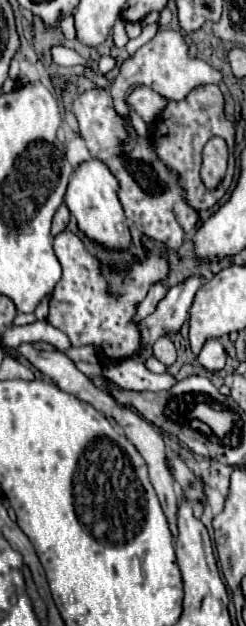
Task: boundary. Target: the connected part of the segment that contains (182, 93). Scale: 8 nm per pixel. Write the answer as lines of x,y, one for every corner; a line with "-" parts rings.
161,30
155,34
153,40
149,40
145,46
141,46
129,60
125,60
119,68
119,76
115,78
113,86
111,86
111,98
113,98
113,106
117,110
117,114
123,119
129,118
129,111
126,104
127,88
138,85
148,85
157,93
165,98
173,98
173,100
181,100
189,94
189,90
193,90
195,86
201,84
219,84
223,80
223,74
219,70
215,70
213,66
209,66
207,62
195,60
189,56
187,44
183,40
183,36
175,30

